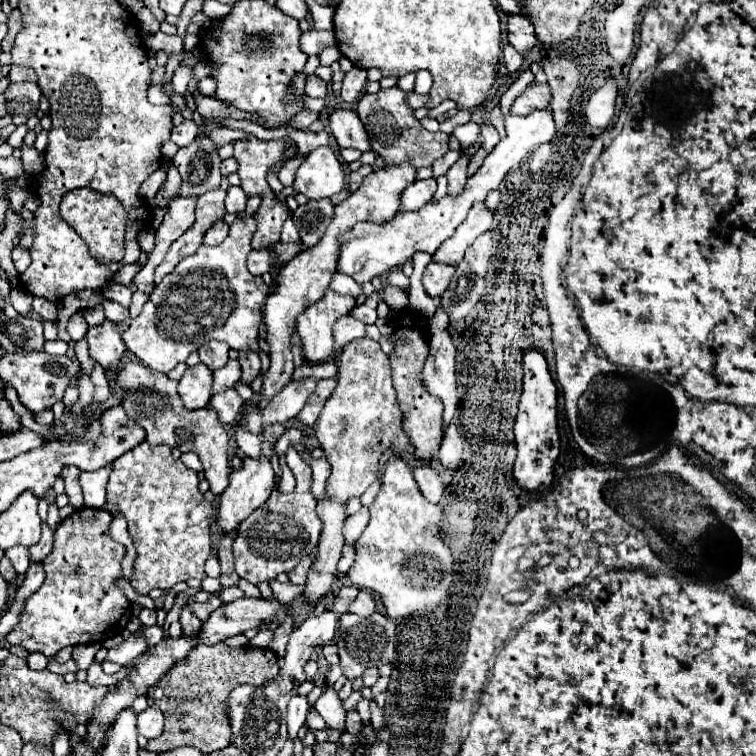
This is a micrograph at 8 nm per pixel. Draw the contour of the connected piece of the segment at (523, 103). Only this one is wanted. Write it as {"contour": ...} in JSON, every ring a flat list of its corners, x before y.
{"contour":[[529,85,523,95,519,95,511,107,511,115,529,115,535,109,547,109,551,103,549,85]]}

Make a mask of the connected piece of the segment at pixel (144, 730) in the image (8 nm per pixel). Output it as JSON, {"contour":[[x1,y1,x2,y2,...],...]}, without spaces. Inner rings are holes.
{"contour":[[149,705,137,717,137,731,147,739,155,739,163,733,163,713,157,705]]}

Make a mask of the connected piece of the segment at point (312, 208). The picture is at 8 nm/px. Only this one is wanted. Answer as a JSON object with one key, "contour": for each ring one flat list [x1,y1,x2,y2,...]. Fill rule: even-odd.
{"contour":[[331,199,321,201,309,201,303,207,297,207,293,211,293,221,297,223,301,243,305,247,313,247,319,243,319,239,325,235,331,219,333,219,335,205]]}

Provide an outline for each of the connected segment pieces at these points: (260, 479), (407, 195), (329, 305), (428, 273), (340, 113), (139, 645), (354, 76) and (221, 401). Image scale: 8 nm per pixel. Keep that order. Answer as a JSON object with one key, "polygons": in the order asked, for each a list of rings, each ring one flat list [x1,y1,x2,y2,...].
{"polygons":[[[273,423,273,425,265,427,263,433,261,433,261,439,263,439,261,441,261,457,257,457,257,459,245,457,241,469,231,471,229,487,221,495,219,515,217,515,217,525,225,533,235,531,239,527,239,523,243,519,247,519,257,507,261,507,269,499,269,495,273,493,273,489,275,489,275,473,273,473,273,467,271,467,271,457,273,457,273,445,283,435,283,431,285,431,285,427,281,423]],[[425,179,425,181,411,183,403,191,403,197,401,197,403,211,415,211,415,209,421,209,423,205,427,205,435,195,435,187,437,187,435,179]],[[327,291,323,299,307,307,297,317,297,335,307,361,327,361,333,357,333,325,341,315,347,315,355,307,355,299,349,295,337,295]],[[429,263,429,267,423,271,423,287,429,297,439,297,445,287,449,287,449,281,455,273,455,267,443,265,443,263]],[[337,109,329,117,331,133,335,135,339,147,353,147,359,151,371,151,369,135,353,109]],[[135,635,135,637,123,639,119,645,111,647,107,653,107,659,115,661,119,665,127,665,133,659,137,659,139,655,143,655,145,651,147,651,147,641,141,635]],[[353,67,345,79,343,79,343,87,341,87,341,99,345,103,355,103,365,89,367,83,367,71,361,71,359,67]],[[229,389,229,391,223,391,223,393,217,393,211,397,209,405,219,413,219,419,221,423,225,425,231,425,237,421,237,415,241,413,245,401,237,395,235,389]]]}

